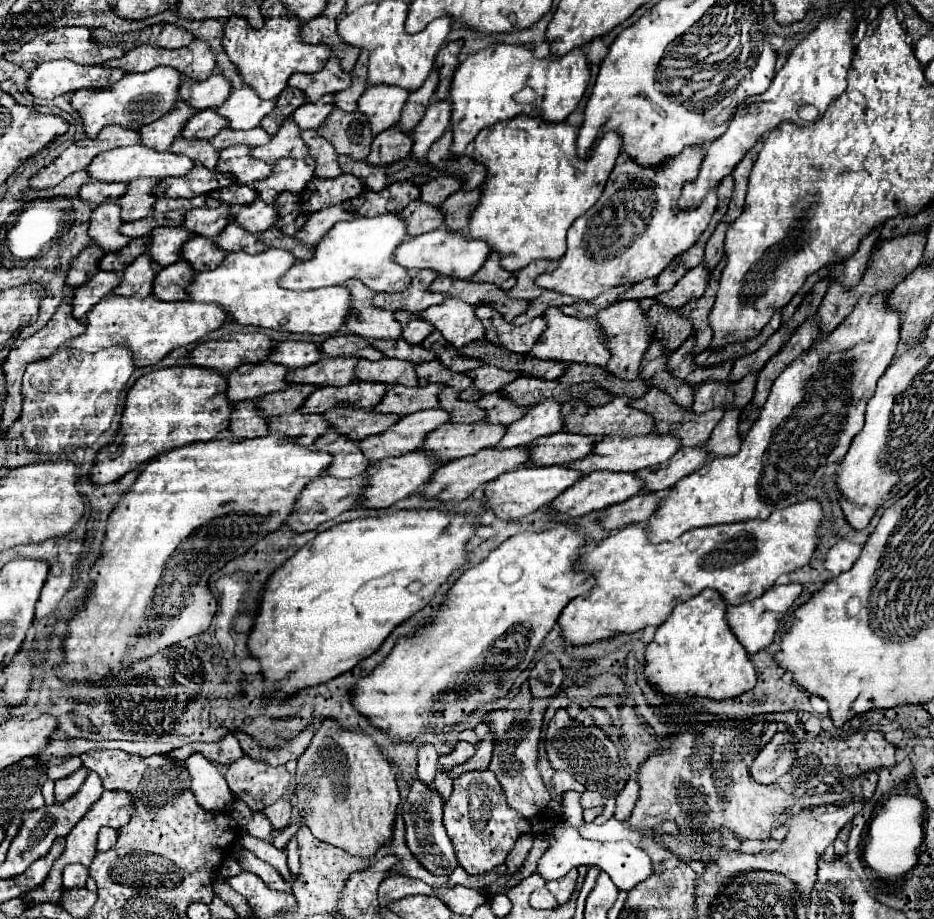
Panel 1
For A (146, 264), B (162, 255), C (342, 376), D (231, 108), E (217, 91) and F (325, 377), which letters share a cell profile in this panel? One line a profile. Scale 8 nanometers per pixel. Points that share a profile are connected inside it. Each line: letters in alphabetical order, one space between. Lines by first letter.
A
B
C F
D
E

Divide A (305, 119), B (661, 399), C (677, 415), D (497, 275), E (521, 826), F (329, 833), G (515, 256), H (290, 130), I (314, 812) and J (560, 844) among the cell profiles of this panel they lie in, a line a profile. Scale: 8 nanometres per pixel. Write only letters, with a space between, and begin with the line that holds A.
A
B C
D
E
F I
G
H
J

